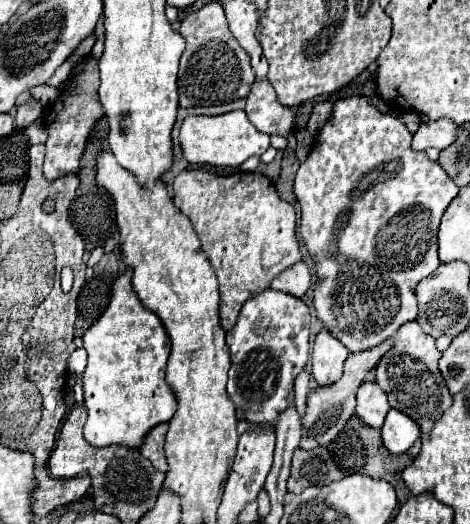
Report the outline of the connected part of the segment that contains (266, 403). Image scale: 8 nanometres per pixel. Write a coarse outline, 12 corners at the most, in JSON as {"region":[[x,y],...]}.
{"region":[[266,289],[226,335],[228,395],[268,427],[310,359],[310,309]]}

